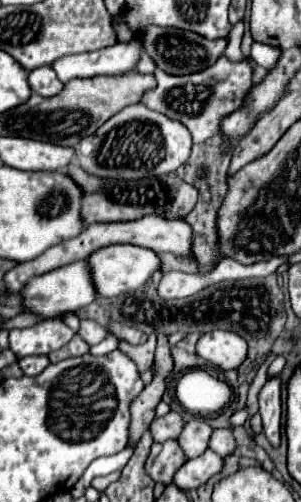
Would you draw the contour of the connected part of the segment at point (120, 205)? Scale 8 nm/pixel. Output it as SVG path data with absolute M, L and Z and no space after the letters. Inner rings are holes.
M69 165L65 169L81 191L85 191L85 199L81 199L81 219L85 223L115 223L115 221L135 221L145 215L163 215L165 219L183 219L197 203L197 189L187 185L177 175L163 175L163 177L149 177L139 181L125 181L125 179L101 179L89 175L79 165Z

